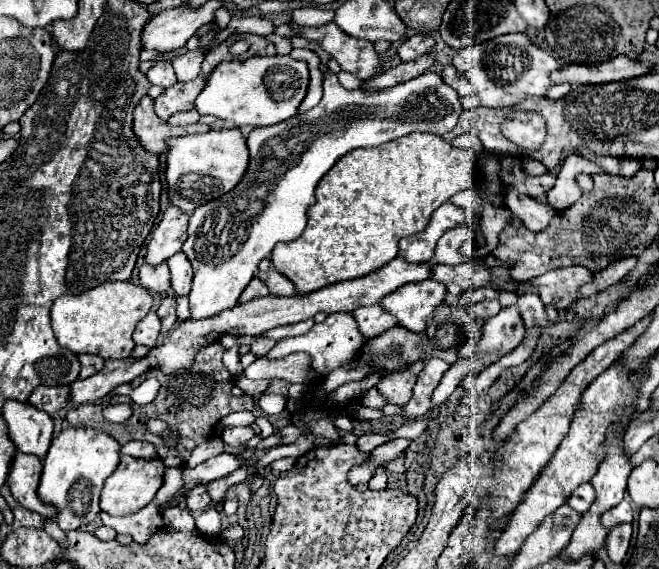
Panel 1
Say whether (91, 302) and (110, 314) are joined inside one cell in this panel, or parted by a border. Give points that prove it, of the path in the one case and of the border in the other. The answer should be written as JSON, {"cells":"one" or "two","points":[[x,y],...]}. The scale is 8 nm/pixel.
{"cells":"one","points":[[104,302]]}

